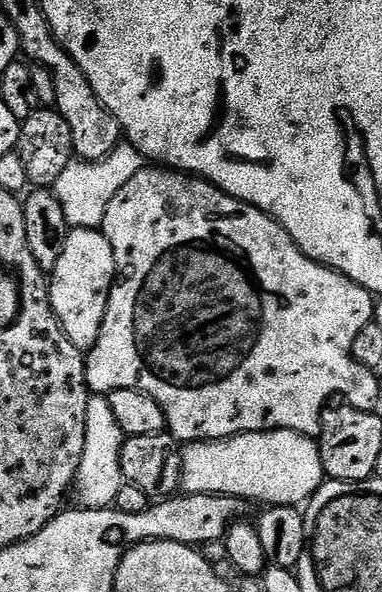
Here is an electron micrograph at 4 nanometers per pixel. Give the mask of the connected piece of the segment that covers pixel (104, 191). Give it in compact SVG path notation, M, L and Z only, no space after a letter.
M121 144L97 162L86 162L74 160L66 164L66 169L62 171L62 176L58 176L54 192L58 196L58 204L62 204L62 212L66 212L66 220L69 227L78 230L94 230L104 225L106 208L110 208L110 200L118 196L118 192L138 172L145 169L146 160L138 152L138 148L127 144Z

